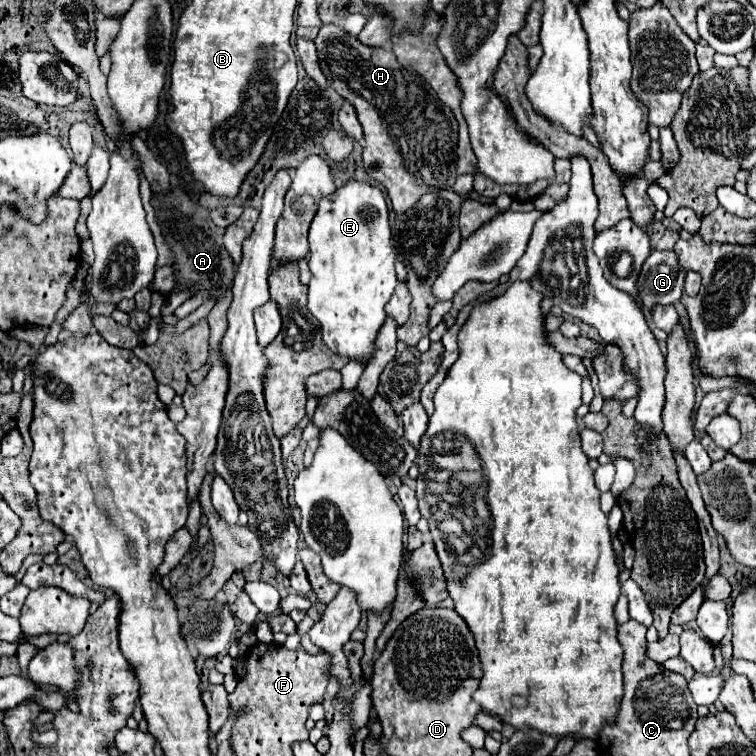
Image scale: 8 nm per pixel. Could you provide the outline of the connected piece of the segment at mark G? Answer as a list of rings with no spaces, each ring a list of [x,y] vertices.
[[[673,249],[653,251],[649,259],[643,263],[641,275],[637,279],[639,297],[645,303],[645,309],[651,311],[655,303],[677,303],[683,295],[685,273],[687,271],[681,267]]]

